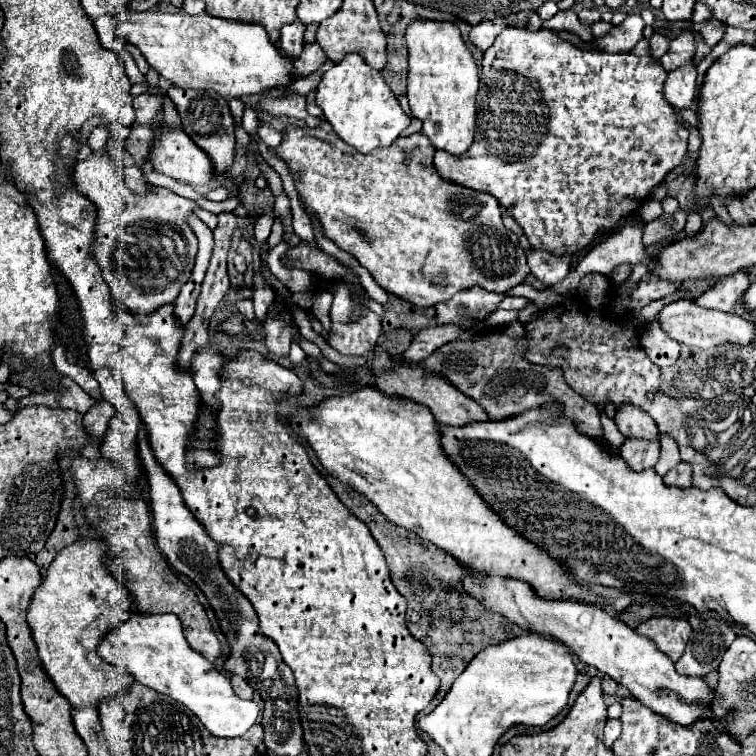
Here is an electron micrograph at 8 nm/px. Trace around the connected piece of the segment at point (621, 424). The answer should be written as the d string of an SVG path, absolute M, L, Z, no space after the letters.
M626 404L622 408L616 408L614 422L624 436L646 438L646 440L658 438L658 426L654 426L654 420L650 418L650 414L638 406Z

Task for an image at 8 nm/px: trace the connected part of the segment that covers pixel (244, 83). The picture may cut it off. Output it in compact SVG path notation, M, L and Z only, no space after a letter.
M120 8L116 14L116 34L138 46L148 64L180 88L214 90L230 100L288 86L294 80L294 58L282 54L258 22L230 22L206 12L198 16L160 10L132 14Z

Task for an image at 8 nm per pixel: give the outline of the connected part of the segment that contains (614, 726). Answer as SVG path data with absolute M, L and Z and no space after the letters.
M608 720L606 722L606 728L604 728L604 742L606 742L606 746L612 746L614 744L614 740L620 736L620 720Z

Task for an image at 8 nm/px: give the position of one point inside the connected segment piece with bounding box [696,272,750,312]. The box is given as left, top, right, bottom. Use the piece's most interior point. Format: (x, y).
(723, 296)

